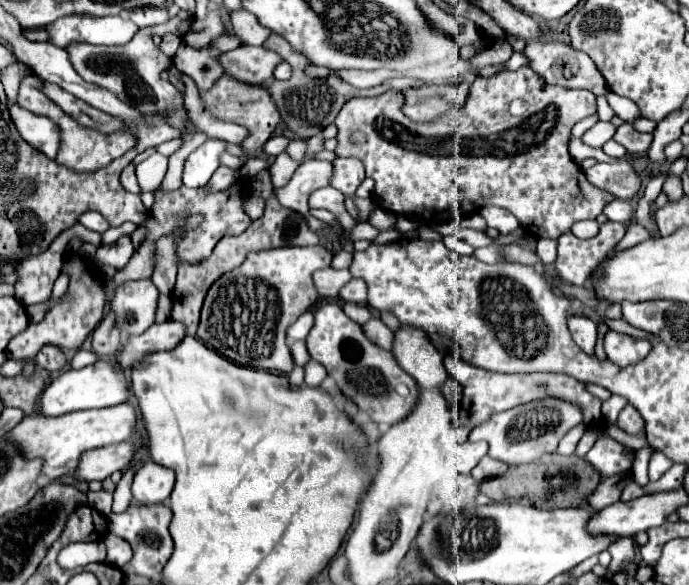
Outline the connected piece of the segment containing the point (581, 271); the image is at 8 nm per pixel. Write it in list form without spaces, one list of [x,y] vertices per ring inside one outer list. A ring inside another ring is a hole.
[[[607,222],[599,228],[599,234],[589,240],[579,240],[571,232],[557,240],[555,274],[563,282],[583,286],[593,274],[597,262],[613,252],[619,240],[625,236],[625,226]]]

